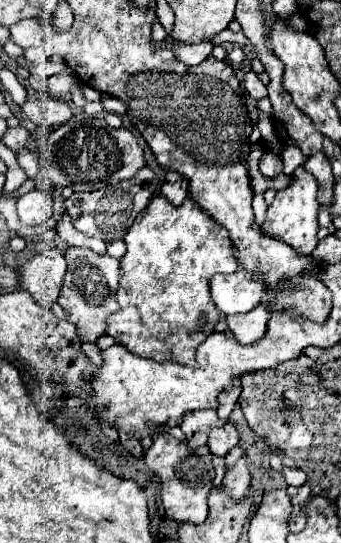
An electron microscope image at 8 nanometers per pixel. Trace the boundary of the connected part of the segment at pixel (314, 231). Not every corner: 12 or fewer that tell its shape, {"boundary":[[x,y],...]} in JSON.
{"boundary":[[304,168],[268,206],[262,232],[310,256],[320,230]]}

